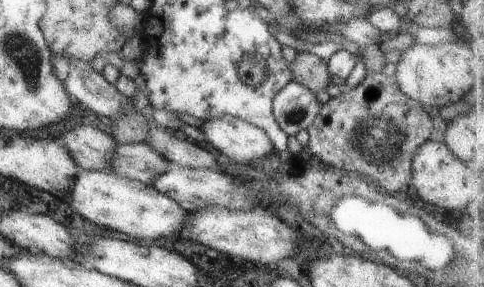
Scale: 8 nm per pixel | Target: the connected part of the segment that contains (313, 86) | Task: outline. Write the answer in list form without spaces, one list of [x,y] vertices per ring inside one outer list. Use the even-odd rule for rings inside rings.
[[[309,52],[297,53],[290,66],[292,79],[315,95],[330,84],[331,75],[328,65],[323,59]]]

